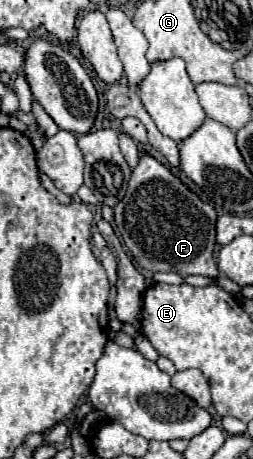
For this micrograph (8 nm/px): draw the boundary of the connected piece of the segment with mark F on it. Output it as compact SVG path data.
M140 153L138 165L128 181L128 195L114 207L114 223L142 269L172 271L182 277L218 277L214 259L216 211L190 191L178 175L150 153Z

